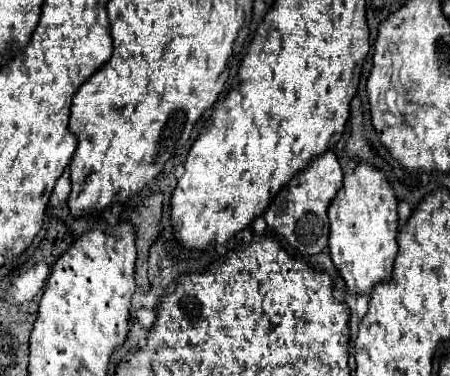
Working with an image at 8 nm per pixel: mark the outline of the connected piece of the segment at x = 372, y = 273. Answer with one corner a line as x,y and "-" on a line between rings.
359,163
353,173
345,175
343,189
335,195
335,199
329,205
329,223
331,223
329,235
331,261
339,271
339,275
343,277
349,295
371,295
375,285
391,281
393,259
397,255
399,223
397,223
397,199
383,173
379,173
375,167
367,163

